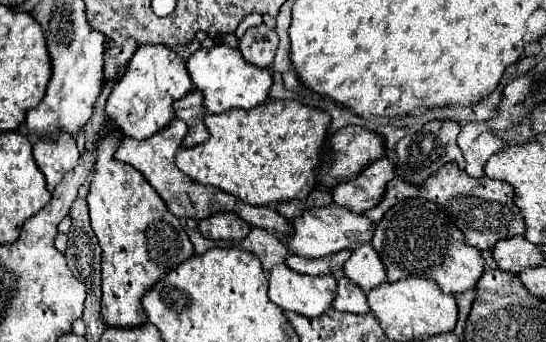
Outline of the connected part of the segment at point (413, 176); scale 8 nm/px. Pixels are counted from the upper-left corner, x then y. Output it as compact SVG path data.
M437 120L437 122L425 124L423 130L413 132L413 134L401 138L399 144L397 144L397 148L395 148L395 152L397 152L395 174L397 174L401 180L405 180L405 182L409 182L409 184L413 184L415 188L421 190L423 184L425 184L425 180L431 178L443 164L455 162L459 168L465 168L463 154L461 154L457 142L455 142L459 130L461 130L459 124L455 124L455 122L451 122L451 120L445 120L445 122L443 122L443 120Z

